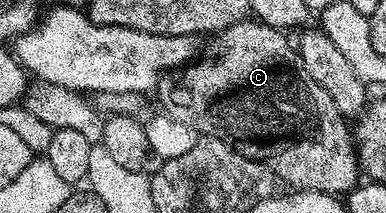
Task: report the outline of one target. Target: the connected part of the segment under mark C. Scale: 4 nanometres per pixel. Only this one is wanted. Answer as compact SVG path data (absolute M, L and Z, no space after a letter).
M259 20L235 22L234 25L223 31L221 38L224 39L221 40L220 47L217 48L212 62L196 60L183 67L179 73L169 72L165 74L156 84L155 97L160 97L160 106L168 113L165 115L171 121L186 124L190 129L196 131L197 135L217 138L226 144L230 144L242 156L246 156L255 162L261 162L266 168L270 168L270 172L274 172L283 185L284 182L288 185L285 187L291 188L293 191L309 190L310 192L322 192L323 194L335 194L337 196L347 195L348 191L355 188L362 178L360 161L356 158L353 133L350 131L349 123L348 126L344 123L347 122L345 115L340 114L338 108L333 107L334 100L330 100L328 93L308 75L300 59L297 47L293 43L292 46L288 43L288 36L285 31L276 30Z

